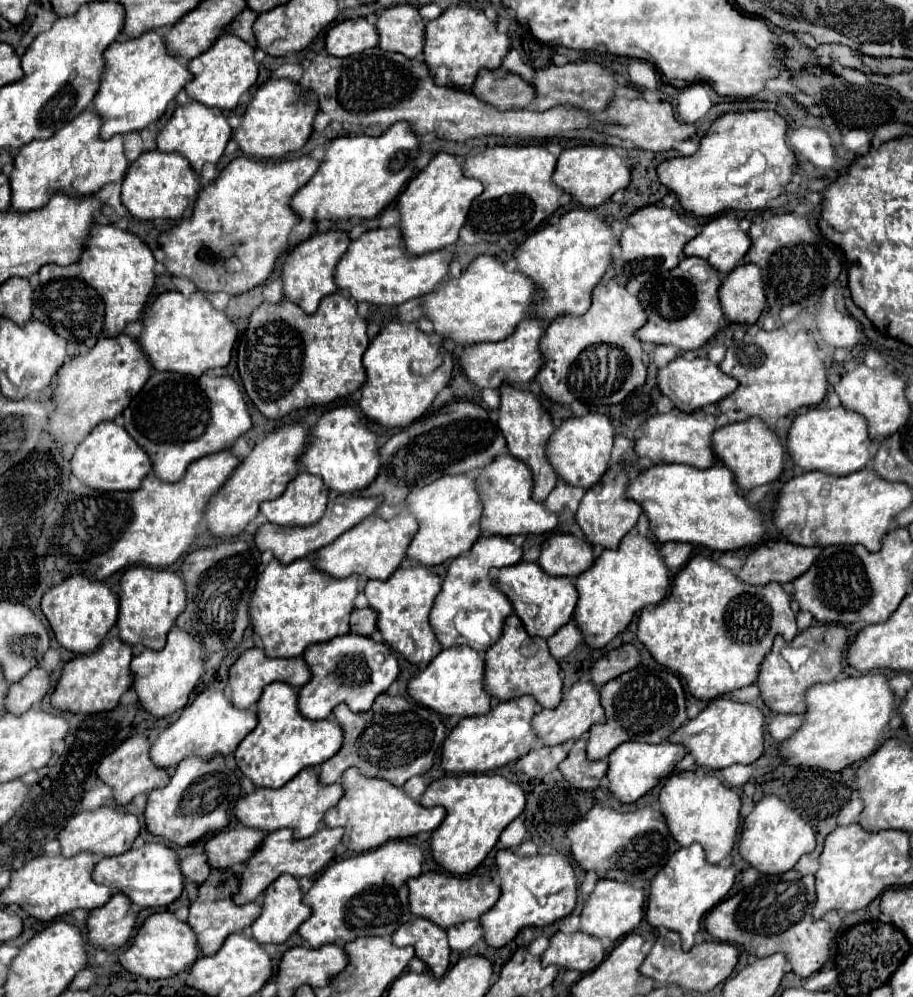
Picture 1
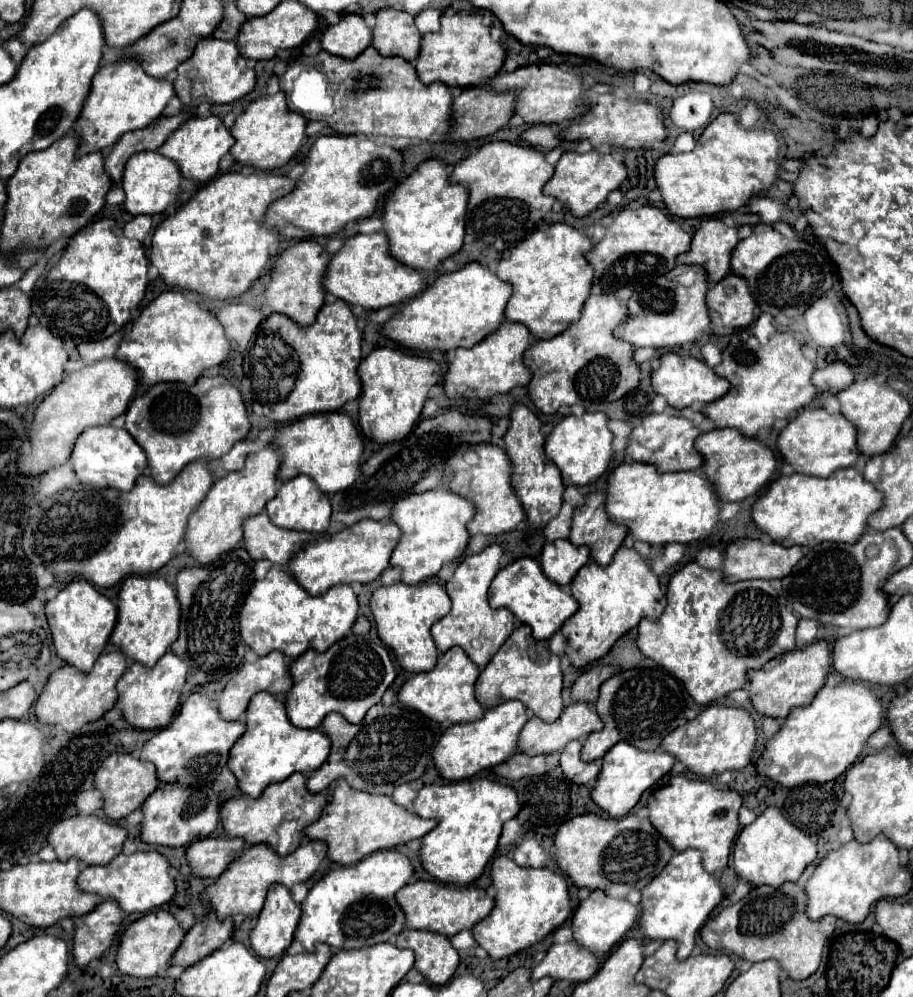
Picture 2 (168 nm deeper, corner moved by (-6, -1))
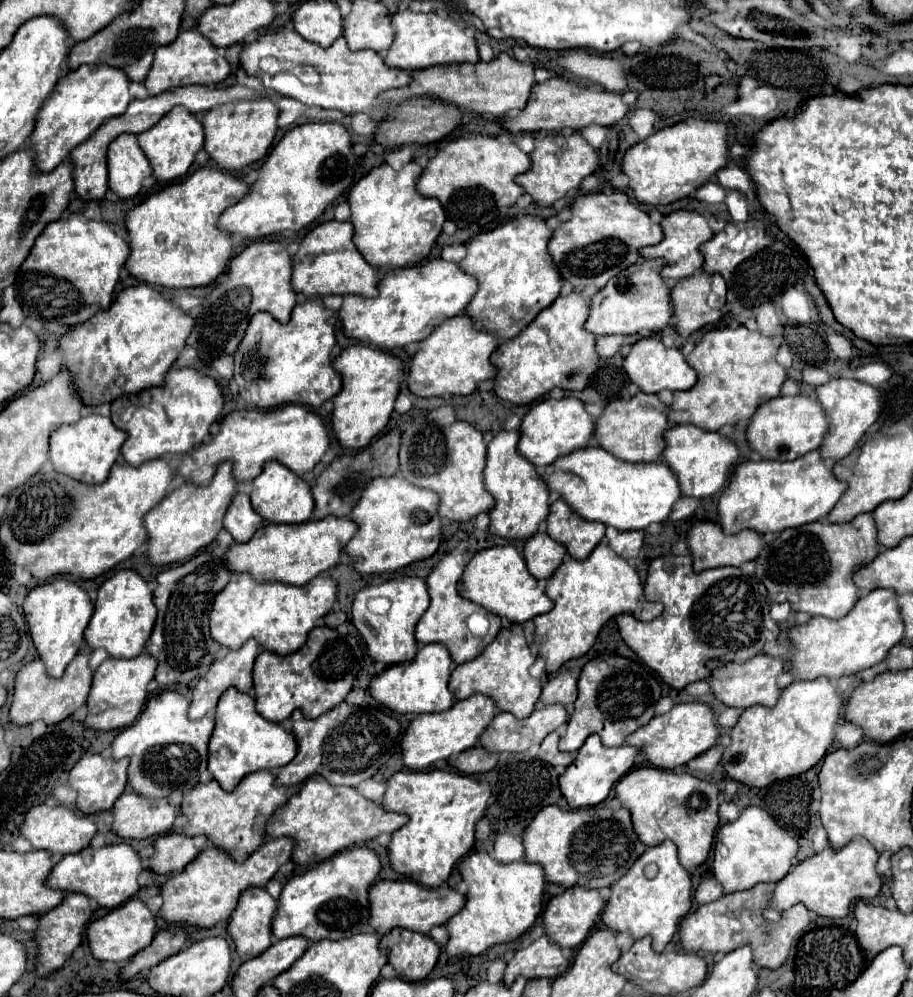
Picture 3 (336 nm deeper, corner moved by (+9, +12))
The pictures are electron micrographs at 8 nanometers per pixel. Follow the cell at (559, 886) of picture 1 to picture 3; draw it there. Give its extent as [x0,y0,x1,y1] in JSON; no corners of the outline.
[446,851,546,955]

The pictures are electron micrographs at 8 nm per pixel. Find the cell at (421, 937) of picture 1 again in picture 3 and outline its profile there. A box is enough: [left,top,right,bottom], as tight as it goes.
[380,927,440,981]

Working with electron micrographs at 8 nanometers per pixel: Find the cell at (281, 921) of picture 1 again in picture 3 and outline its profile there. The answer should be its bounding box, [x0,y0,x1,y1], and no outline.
[228,887,278,955]

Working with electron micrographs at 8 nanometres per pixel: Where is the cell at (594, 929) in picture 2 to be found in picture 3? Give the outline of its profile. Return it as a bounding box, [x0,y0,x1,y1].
[542,885,606,949]

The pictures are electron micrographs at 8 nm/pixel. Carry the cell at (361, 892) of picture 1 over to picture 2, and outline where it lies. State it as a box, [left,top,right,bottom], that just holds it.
[295,850,413,952]

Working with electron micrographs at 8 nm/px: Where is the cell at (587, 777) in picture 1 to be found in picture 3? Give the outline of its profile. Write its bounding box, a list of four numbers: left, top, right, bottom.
[538,733,574,767]

